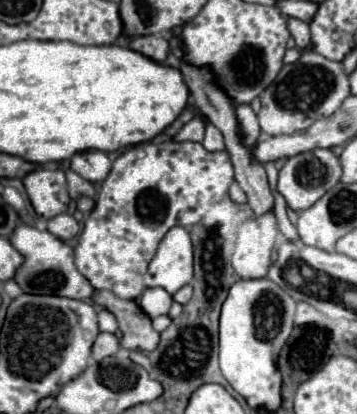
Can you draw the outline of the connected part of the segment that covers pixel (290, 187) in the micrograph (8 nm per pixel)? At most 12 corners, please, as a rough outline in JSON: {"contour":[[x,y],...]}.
{"contour":[[333,150],[287,158],[277,192],[295,212],[341,178]]}

